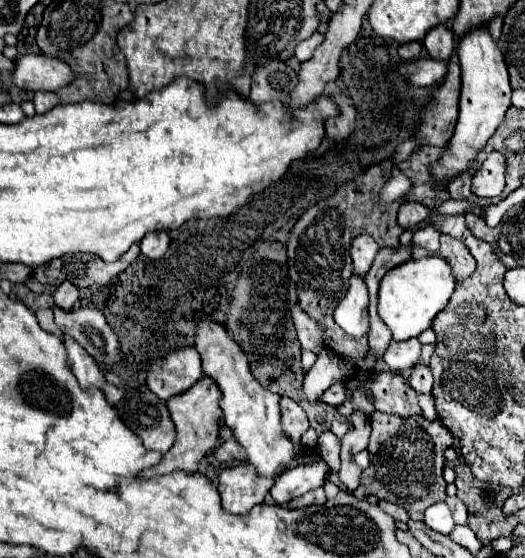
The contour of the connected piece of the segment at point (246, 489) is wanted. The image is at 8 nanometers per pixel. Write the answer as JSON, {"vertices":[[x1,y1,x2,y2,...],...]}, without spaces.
{"vertices":[[247,464,225,468,219,474,221,506,229,514,249,514,253,506,263,502,273,482,271,478,259,478]]}

